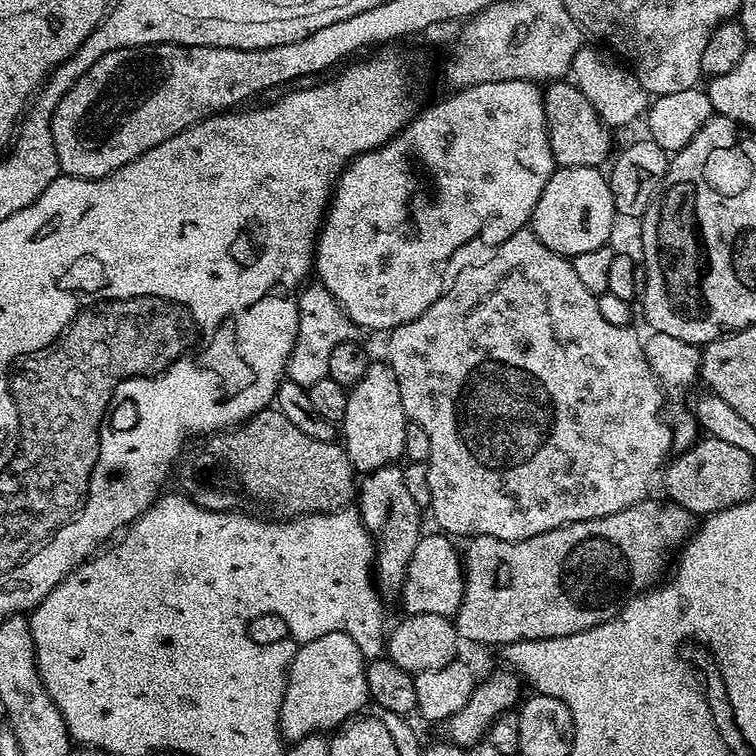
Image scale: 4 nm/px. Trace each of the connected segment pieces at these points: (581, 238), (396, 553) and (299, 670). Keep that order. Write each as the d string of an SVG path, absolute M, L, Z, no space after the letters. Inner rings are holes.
M561 168L552 173L538 206L534 206L530 227L536 237L560 256L574 257L586 250L598 250L609 243L612 223L618 220L607 175L600 168Z
M389 466L367 473L358 484L358 511L360 520L366 530L372 535L376 545L374 561L374 583L379 591L380 599L384 602L399 601L400 592L406 582L408 563L414 558L414 550L422 535L420 516L422 509L410 498L406 491L406 478L403 467Z
M326 633L313 641L301 643L296 649L293 660L289 664L285 682L284 697L280 710L280 735L285 741L295 742L308 736L328 734L341 724L353 719L361 711L365 703L369 703L368 687L366 686L366 659L344 633Z

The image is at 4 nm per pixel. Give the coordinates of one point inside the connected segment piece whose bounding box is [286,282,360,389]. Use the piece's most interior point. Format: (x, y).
(322, 325)

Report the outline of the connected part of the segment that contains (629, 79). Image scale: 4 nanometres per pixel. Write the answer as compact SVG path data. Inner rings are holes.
M581 46L576 51L570 80L586 98L586 102L594 106L602 122L607 124L609 129L617 130L616 128L622 127L623 124L634 123L639 116L641 119L650 103L650 97L631 70L625 67L611 51L600 48Z

